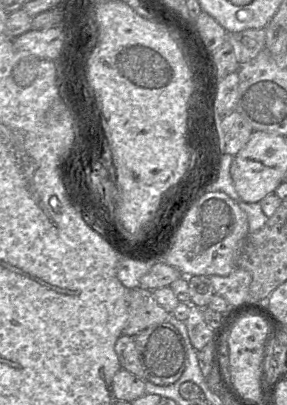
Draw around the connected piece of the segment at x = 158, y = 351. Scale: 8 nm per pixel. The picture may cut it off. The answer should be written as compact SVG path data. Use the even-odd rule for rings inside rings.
M153 324L132 337L148 381L168 386L181 377L187 367L187 348L175 326Z

